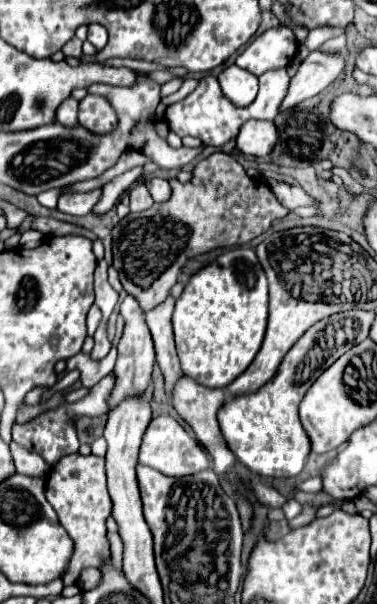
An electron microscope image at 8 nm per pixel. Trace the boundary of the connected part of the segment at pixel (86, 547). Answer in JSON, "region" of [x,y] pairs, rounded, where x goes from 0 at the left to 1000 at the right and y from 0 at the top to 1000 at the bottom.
{"region":[[[210,748],[167,755],[146,768],[146,775],[135,775],[135,781],[125,788],[119,821],[125,821],[130,834],[146,841],[162,871],[178,877],[178,884],[199,897],[199,914],[194,914],[178,947],[167,954],[167,967],[194,970],[194,967],[204,967],[204,960],[215,954],[215,944],[241,940],[241,937],[268,940],[294,921],[279,864],[294,854],[300,831],[284,818],[279,758],[263,758],[252,752],[220,755]]]}

